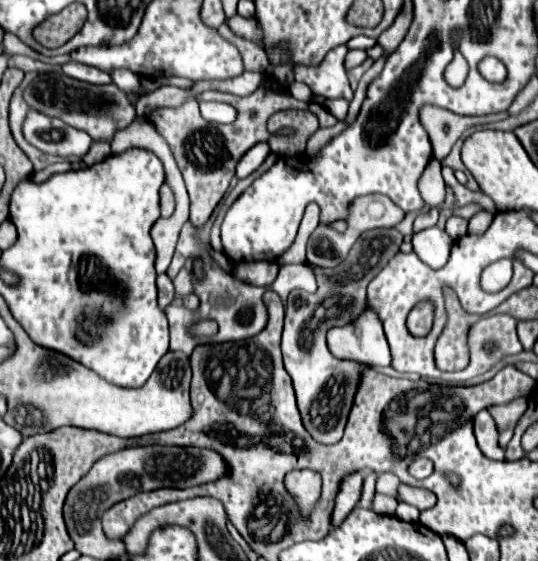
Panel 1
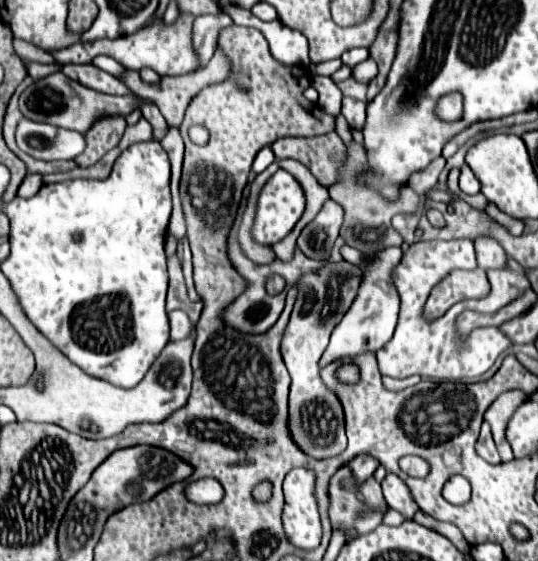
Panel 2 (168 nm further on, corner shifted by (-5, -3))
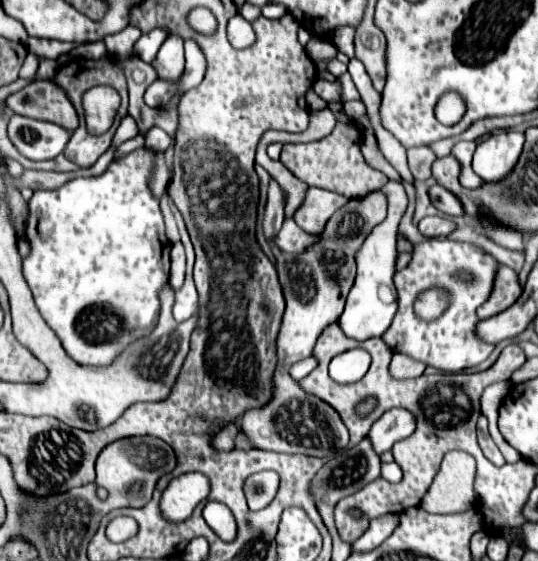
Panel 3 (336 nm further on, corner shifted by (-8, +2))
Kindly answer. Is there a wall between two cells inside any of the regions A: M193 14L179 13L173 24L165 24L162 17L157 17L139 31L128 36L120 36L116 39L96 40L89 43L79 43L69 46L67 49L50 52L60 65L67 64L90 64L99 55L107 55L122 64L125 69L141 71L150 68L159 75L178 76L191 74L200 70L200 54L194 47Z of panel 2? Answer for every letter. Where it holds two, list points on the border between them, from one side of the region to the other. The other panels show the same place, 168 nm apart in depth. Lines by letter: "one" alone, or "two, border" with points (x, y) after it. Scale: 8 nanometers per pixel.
A: one

